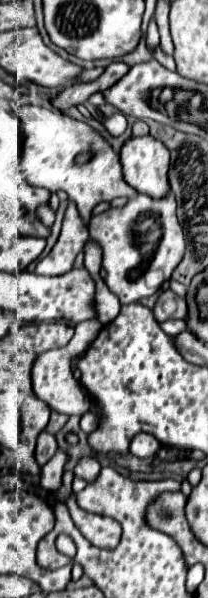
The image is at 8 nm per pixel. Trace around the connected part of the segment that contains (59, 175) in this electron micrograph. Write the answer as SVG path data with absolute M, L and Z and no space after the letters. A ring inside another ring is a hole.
M35 105L21 107L17 119L25 129L25 147L21 153L21 171L29 185L43 189L63 189L69 199L77 205L81 219L89 225L93 217L93 207L101 201L113 201L115 197L131 198L137 195L123 179L123 169L119 157L111 145L87 123L63 115L57 109L43 109ZM81 151L95 151L95 157L87 165L77 165L75 155Z

